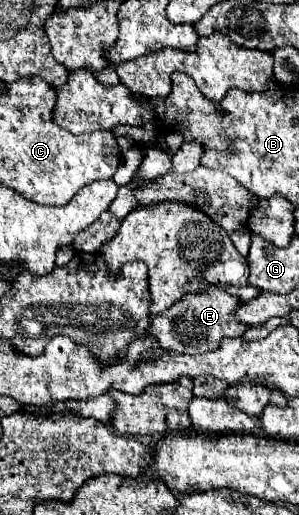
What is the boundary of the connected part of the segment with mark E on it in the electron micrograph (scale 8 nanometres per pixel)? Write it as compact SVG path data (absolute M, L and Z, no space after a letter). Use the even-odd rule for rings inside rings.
M210 285L202 293L186 293L180 301L176 301L170 309L162 311L156 319L156 315L150 321L150 335L158 341L158 345L164 351L174 351L174 353L188 353L188 355L198 355L212 351L220 345L222 337L242 337L248 325L242 325L236 317L234 311L240 307L240 299L234 295L228 295L222 287ZM160 321L170 321L170 323L160 323Z

